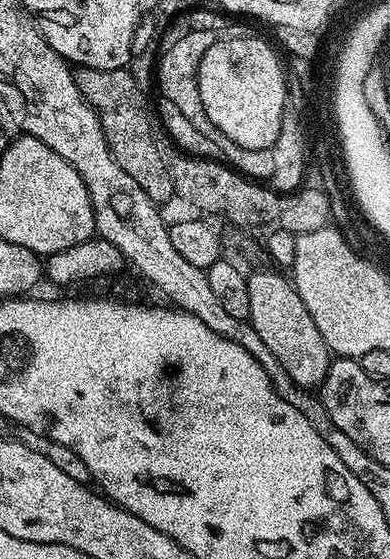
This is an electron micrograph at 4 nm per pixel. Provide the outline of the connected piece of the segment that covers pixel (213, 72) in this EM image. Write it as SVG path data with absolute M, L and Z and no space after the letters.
M229 38L223 42L212 44L208 52L204 52L204 60L200 60L198 69L198 87L200 88L200 104L204 104L204 112L212 124L228 140L240 144L243 148L271 149L276 144L276 136L280 136L282 114L288 109L286 88L288 89L287 71L278 54L262 38Z

